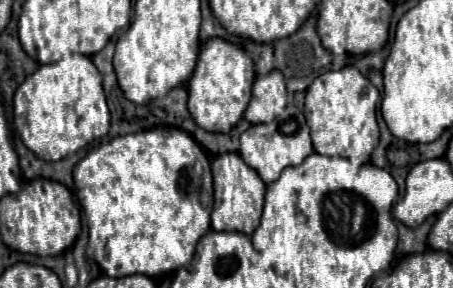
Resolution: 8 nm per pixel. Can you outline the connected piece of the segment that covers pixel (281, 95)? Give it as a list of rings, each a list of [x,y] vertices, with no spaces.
[[[274,69],[268,75],[256,77],[252,87],[252,99],[244,113],[244,119],[250,123],[270,123],[276,119],[288,105],[286,79],[282,71]]]

